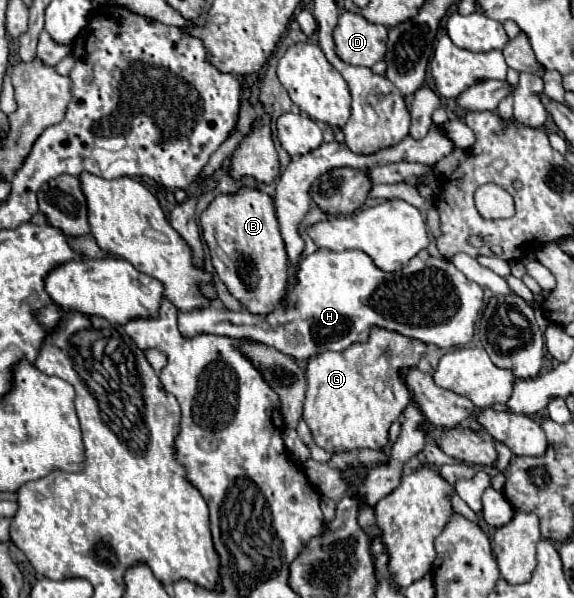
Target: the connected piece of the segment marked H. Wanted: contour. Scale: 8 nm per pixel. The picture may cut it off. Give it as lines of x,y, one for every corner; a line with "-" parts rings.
319,250
311,256
305,256
299,262
297,272
297,284
288,292
291,298
289,308
273,310
269,316
257,316
253,312
233,312
223,306
221,300
217,304
209,304
205,308
193,310
193,312
181,312
179,314
179,332
185,338
193,338
199,334
221,334
221,336
233,336
233,338
251,338
257,342
263,342
267,346
277,348
279,352
303,362
309,360
315,354
321,354
325,350
343,352
355,342
369,340
369,332
373,326
399,332
403,336
421,340
423,344
433,344
437,348
453,348
463,346
473,338
475,322
479,318
479,310
483,306
483,290
479,284
465,278
449,260
445,258
427,258
421,260
415,256
409,266
397,270
397,272
381,272
369,256
361,250
343,250
343,252
329,252

